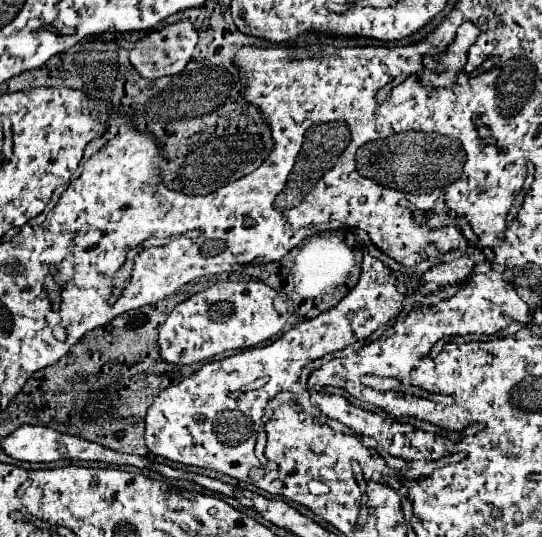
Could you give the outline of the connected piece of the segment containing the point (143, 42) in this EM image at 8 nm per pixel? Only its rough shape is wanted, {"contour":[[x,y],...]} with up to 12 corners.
{"contour":[[177,21],[141,37],[131,63],[145,79],[177,75],[198,31]]}

